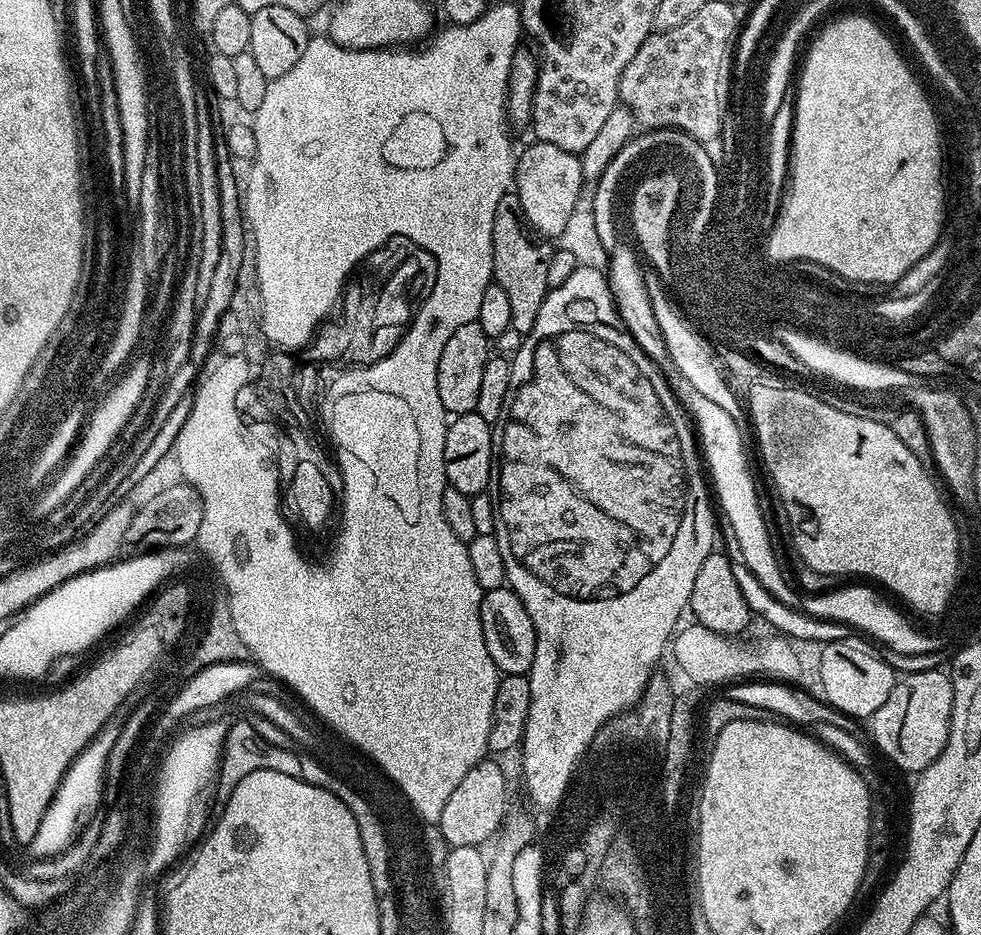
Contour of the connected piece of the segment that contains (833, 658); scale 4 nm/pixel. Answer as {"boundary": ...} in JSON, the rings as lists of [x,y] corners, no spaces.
{"boundary":[[[841,635],[821,647],[824,648],[820,652],[820,684],[824,687],[822,696],[845,716],[871,718],[874,710],[878,710],[878,706],[890,698],[890,690],[895,686],[898,676],[885,657],[871,648],[873,645],[867,639],[851,635]]]}

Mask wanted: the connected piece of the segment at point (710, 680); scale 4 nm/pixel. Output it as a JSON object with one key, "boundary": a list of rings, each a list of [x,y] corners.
{"boundary":[[[695,622],[689,624],[689,628],[681,627],[675,633],[670,644],[670,654],[680,658],[677,669],[684,680],[695,676],[694,683],[701,686],[728,686],[732,684],[728,676],[736,682],[741,678],[755,677],[755,672],[765,672],[763,675],[773,681],[796,682],[804,672],[804,664],[800,661],[799,654],[792,649],[793,641],[783,635],[772,634],[769,640],[764,640],[761,644],[739,644],[739,639],[723,636]]]}

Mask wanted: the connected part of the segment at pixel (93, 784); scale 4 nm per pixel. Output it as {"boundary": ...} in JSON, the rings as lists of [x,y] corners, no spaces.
{"boundary":[[[131,703],[120,704],[118,710],[114,710],[114,714],[106,718],[106,726],[102,726],[102,730],[98,730],[92,741],[76,755],[76,761],[68,767],[68,773],[64,775],[64,781],[60,783],[56,797],[50,802],[42,818],[42,826],[38,826],[38,834],[34,834],[30,845],[33,857],[51,856],[56,848],[63,847],[69,838],[80,835],[84,826],[101,811],[102,797],[105,795],[105,768],[108,764],[108,755],[111,754],[111,748],[133,709]]]}

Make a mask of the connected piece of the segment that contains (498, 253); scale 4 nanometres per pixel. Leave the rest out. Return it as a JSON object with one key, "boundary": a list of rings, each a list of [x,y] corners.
{"boundary":[[[515,191],[505,192],[498,201],[498,210],[494,210],[492,279],[509,295],[511,331],[517,332],[517,337],[520,338],[534,326],[534,318],[538,318],[538,310],[542,310],[542,302],[550,291],[546,278],[546,272],[550,270],[550,248],[543,243],[547,244],[526,227],[522,202]]]}

